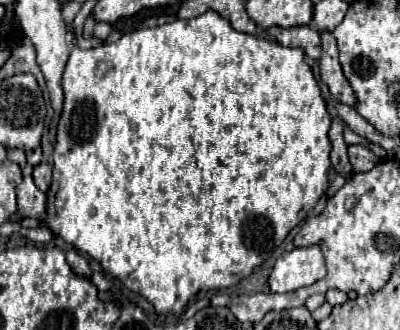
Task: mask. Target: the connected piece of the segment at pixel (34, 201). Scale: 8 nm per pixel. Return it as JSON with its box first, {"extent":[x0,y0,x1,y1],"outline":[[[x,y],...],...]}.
{"extent":[16,176,46,218],"outline":[[[30,176],[22,180],[22,184],[16,188],[18,194],[18,214],[24,218],[46,218],[46,194],[40,192]]]}

